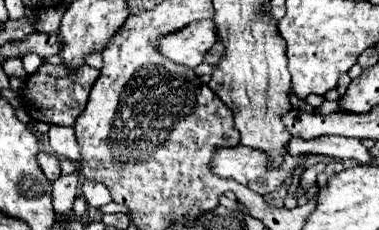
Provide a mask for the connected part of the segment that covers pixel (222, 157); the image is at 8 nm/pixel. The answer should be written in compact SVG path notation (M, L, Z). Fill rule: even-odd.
M234 146L234 148L218 148L210 160L210 172L220 178L232 178L258 194L274 192L288 174L298 168L300 162L294 156L286 156L284 162L276 168L268 166L268 158L254 148Z

